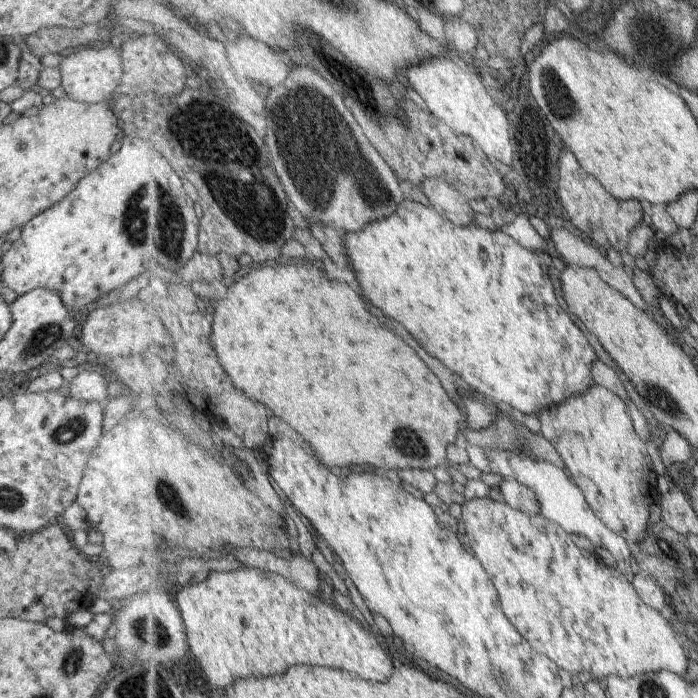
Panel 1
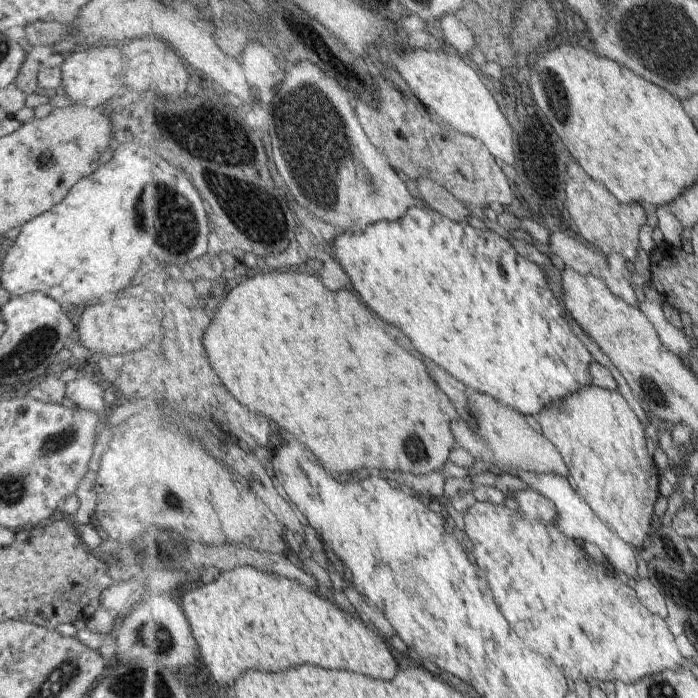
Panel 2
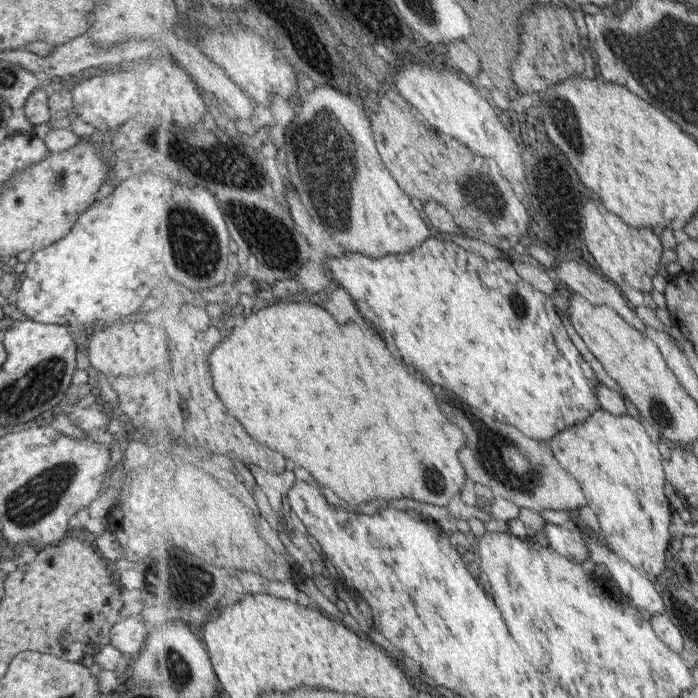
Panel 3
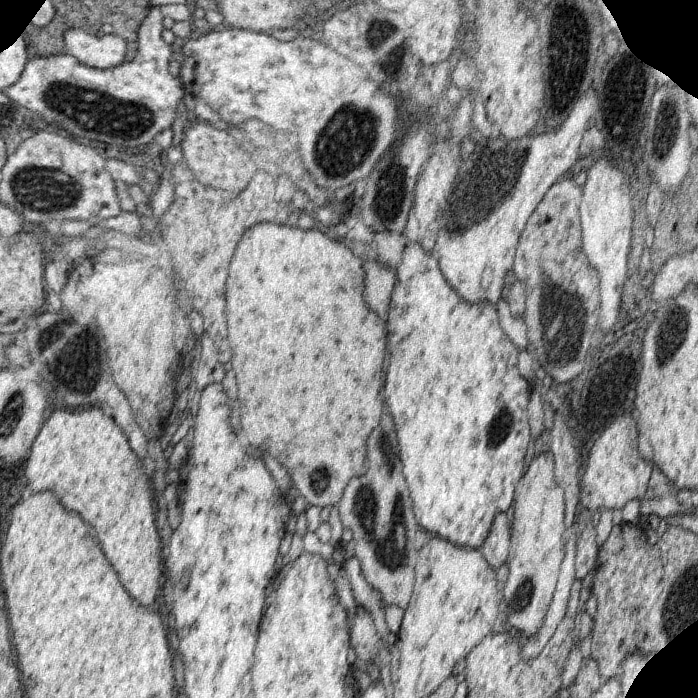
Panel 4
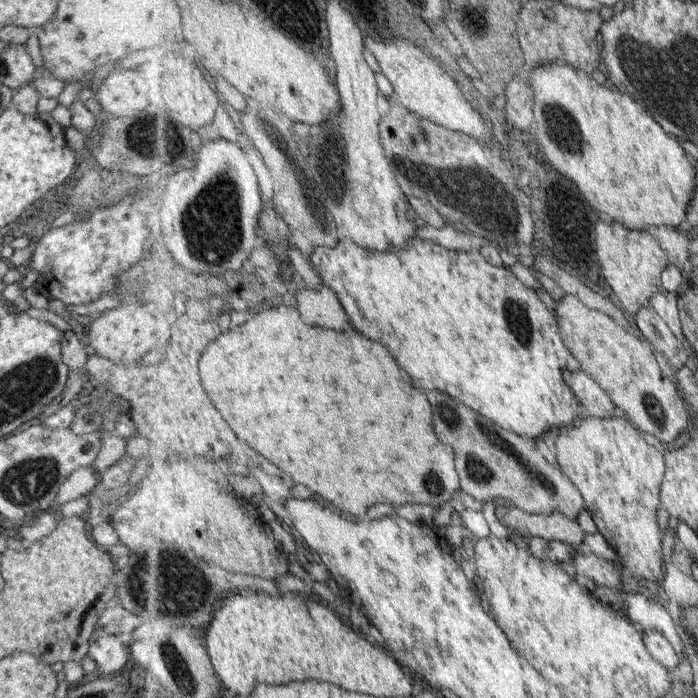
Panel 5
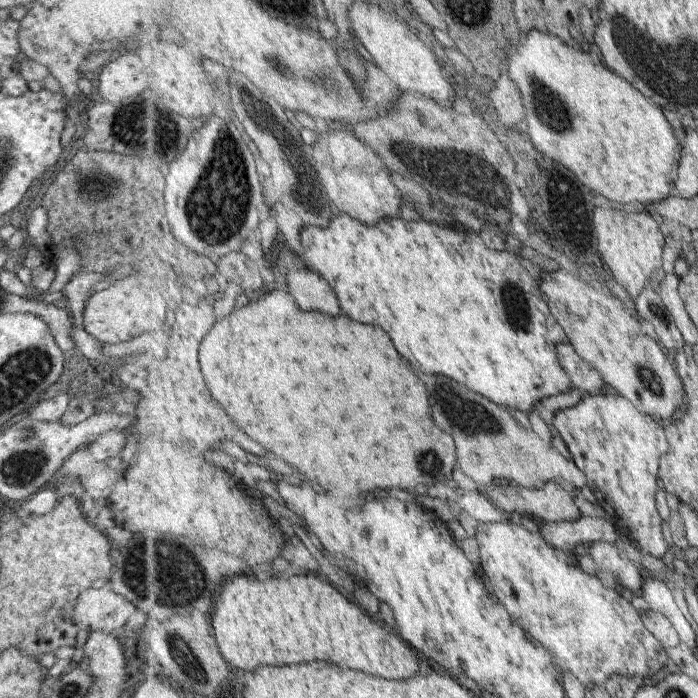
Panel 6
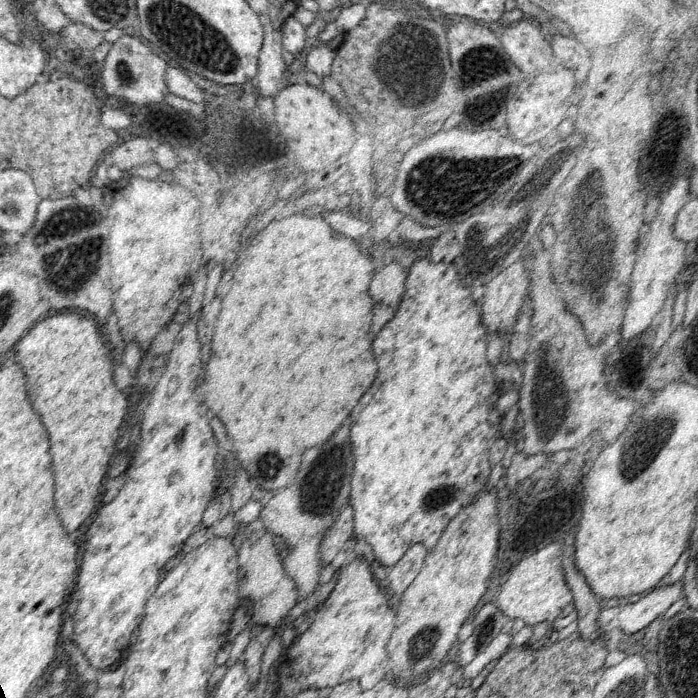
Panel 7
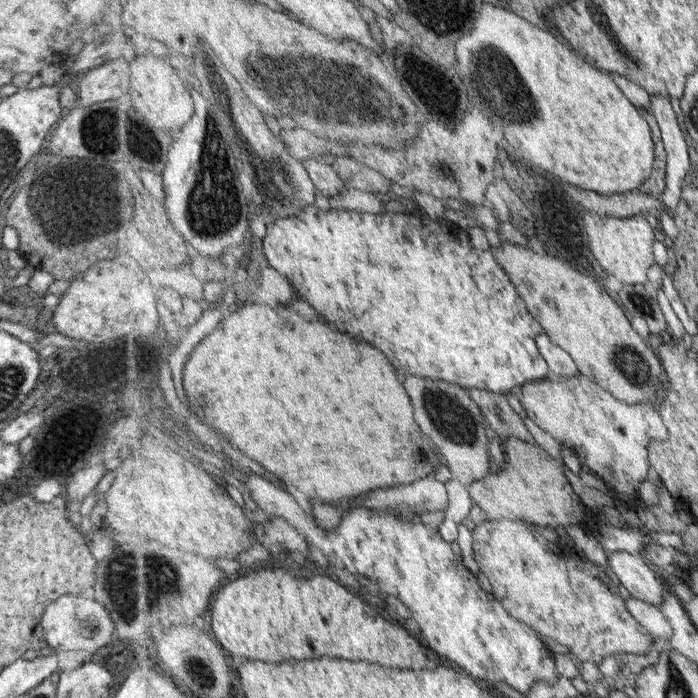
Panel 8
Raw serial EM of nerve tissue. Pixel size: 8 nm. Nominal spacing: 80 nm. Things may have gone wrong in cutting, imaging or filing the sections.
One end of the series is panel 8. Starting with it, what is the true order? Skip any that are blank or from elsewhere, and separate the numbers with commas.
8, 7, 6, 5, 4, 3, 2, 1

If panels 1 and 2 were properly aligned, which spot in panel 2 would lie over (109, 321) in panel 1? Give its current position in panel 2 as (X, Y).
(109, 321)

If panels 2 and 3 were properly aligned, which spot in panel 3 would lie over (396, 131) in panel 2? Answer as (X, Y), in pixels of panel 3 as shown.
(408, 156)

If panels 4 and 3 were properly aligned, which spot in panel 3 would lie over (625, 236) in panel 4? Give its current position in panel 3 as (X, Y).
(462, 93)

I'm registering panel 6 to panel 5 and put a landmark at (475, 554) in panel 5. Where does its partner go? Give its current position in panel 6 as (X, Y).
(473, 531)

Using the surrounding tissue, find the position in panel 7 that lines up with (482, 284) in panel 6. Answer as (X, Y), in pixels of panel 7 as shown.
(456, 452)

